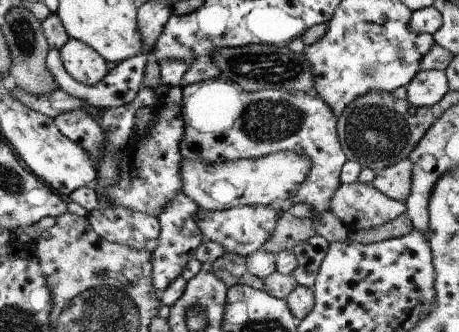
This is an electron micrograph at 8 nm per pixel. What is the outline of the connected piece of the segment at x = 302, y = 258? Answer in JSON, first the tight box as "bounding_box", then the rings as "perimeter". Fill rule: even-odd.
{"bounding_box":[290,234,329,287],"perimeter":[[[318,234],[305,242],[300,242],[290,250],[298,257],[298,267],[291,274],[300,286],[313,287],[328,246],[329,241]]]}

